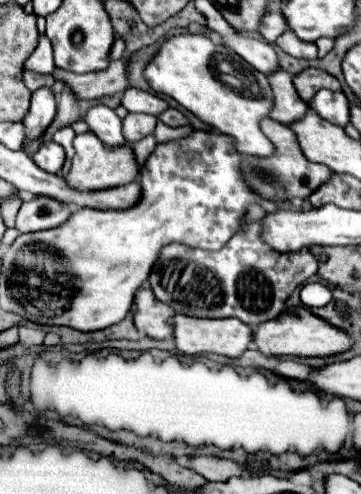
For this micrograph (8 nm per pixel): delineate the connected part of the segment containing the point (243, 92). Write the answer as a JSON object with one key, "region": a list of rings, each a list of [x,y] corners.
{"region":[[[176,35],[170,37],[154,61],[144,71],[146,81],[156,93],[174,97],[184,109],[200,117],[224,135],[236,139],[236,149],[252,157],[270,157],[276,147],[262,133],[260,121],[266,119],[274,107],[274,93],[266,75],[244,63],[230,47],[210,41],[204,35]]]}

